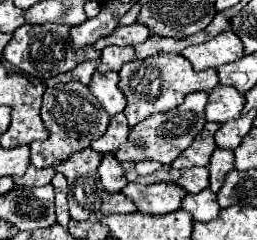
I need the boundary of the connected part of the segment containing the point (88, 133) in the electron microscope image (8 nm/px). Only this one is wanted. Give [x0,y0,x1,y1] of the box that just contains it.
[29,82,109,168]

